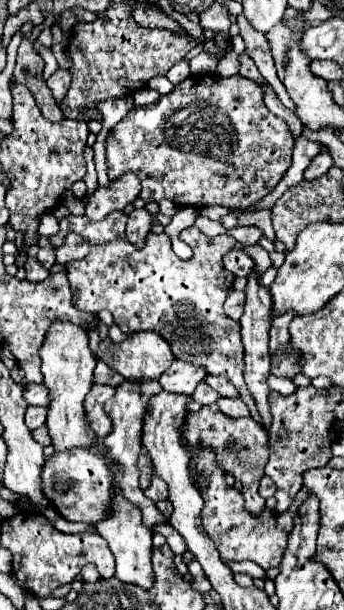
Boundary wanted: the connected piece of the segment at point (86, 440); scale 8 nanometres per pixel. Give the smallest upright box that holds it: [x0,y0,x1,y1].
[39,322,97,454]

